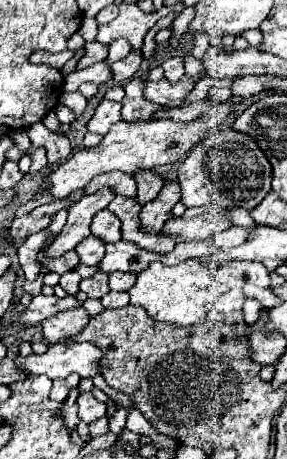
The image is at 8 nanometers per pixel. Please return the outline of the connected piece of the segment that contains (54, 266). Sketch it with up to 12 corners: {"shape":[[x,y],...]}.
{"shape":[[52,238],[44,242],[38,264],[56,274],[66,274],[80,264],[76,250],[66,252],[60,258],[50,258],[46,250]]}

